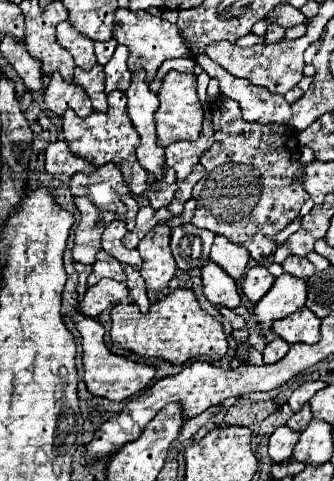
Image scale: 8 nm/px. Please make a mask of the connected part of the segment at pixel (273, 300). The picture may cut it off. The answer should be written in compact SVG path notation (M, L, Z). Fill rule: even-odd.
M281 274L273 288L255 304L253 314L261 328L261 336L271 332L273 320L287 318L305 304L305 280L297 280L289 274Z

